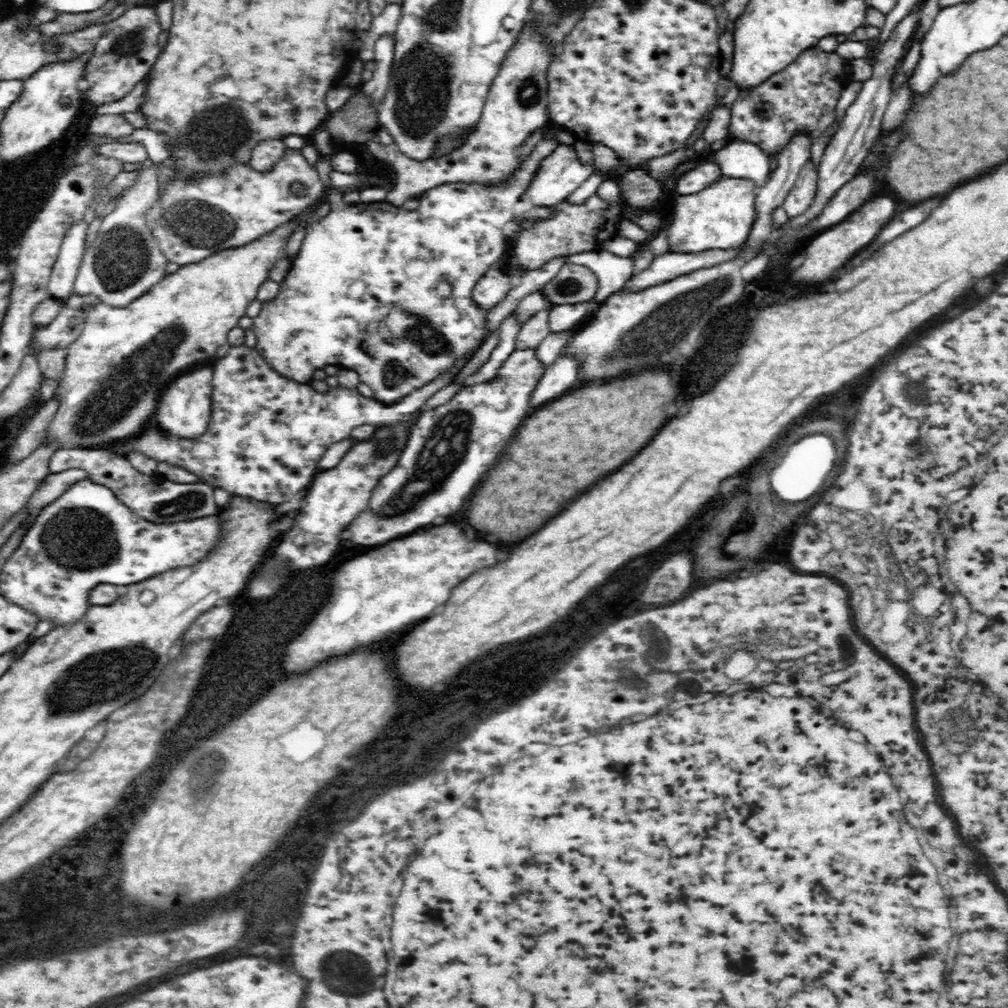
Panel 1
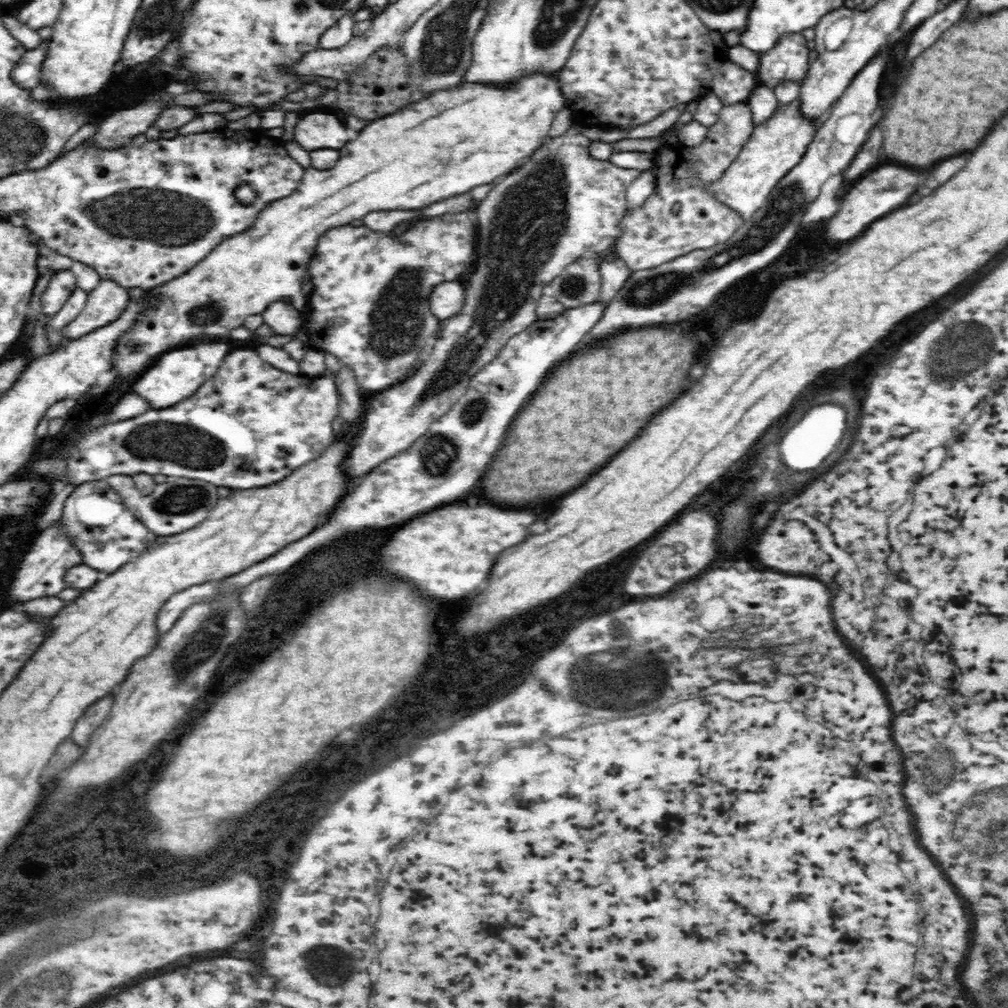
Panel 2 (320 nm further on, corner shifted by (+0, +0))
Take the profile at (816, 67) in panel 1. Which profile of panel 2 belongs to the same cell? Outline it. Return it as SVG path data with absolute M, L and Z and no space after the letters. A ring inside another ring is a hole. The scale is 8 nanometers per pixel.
M800 33L778 38L777 45L759 58L759 67L755 72L757 83L774 89L782 80L806 78L811 65L808 63L807 41Z

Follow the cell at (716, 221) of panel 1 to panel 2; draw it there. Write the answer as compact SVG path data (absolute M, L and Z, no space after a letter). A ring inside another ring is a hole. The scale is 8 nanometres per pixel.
M799 96L788 104L778 104L768 120L755 125L738 158L709 186L710 193L713 193L715 200L729 206L735 213L741 214L741 218L748 220L766 204L768 196L780 179L799 164L821 124L820 119L811 120L803 116Z

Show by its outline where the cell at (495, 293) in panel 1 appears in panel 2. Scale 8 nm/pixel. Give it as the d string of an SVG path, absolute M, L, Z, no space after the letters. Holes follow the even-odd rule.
M454 281L442 282L434 286L433 290L430 296L434 294L434 302L430 302L428 298L428 306L436 319L446 320L461 311L461 305L464 304L464 284Z

